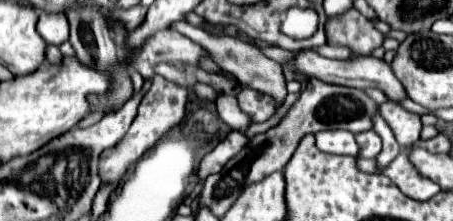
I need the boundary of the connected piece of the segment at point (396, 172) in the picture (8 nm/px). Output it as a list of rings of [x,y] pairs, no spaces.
[[[405,148],[385,170],[385,176],[389,176],[403,194],[415,200],[429,200],[437,194],[437,184],[425,176],[421,176],[413,164],[409,164],[409,150]]]

